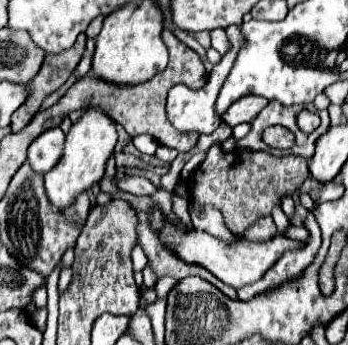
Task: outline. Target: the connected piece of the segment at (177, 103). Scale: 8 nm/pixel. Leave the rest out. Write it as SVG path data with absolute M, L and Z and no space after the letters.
M238 26L226 28L226 34L228 34L230 44L232 44L232 46L230 46L230 52L228 52L226 56L222 56L220 64L214 66L214 70L212 70L210 76L208 76L206 86L204 86L202 90L190 90L190 88L182 86L182 84L178 84L178 86L174 86L174 88L170 90L166 112L168 112L168 118L170 118L170 122L172 122L172 126L174 126L176 130L182 130L182 132L194 130L194 132L198 132L198 134L212 134L212 132L218 128L218 124L222 122L222 120L218 118L216 110L214 110L214 104L216 104L218 92L220 92L220 88L222 88L226 76L230 74L230 70L232 70L232 66L234 66L234 60L236 60L238 52L240 52L240 48L242 48L242 42L244 42L244 40L242 40L242 32L240 32Z

